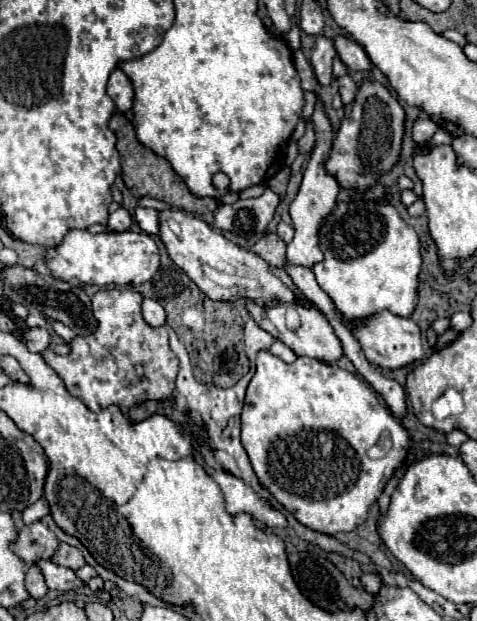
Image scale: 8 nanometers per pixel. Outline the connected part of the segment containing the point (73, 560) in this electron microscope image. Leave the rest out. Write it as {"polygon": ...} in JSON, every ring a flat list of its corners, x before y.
{"polygon":[[60,543,60,547,56,549,56,553,52,555,52,561,56,565,62,565,62,567,68,567,68,569,80,569,84,565,84,557,82,553,76,549,76,547,70,547,66,543]]}

